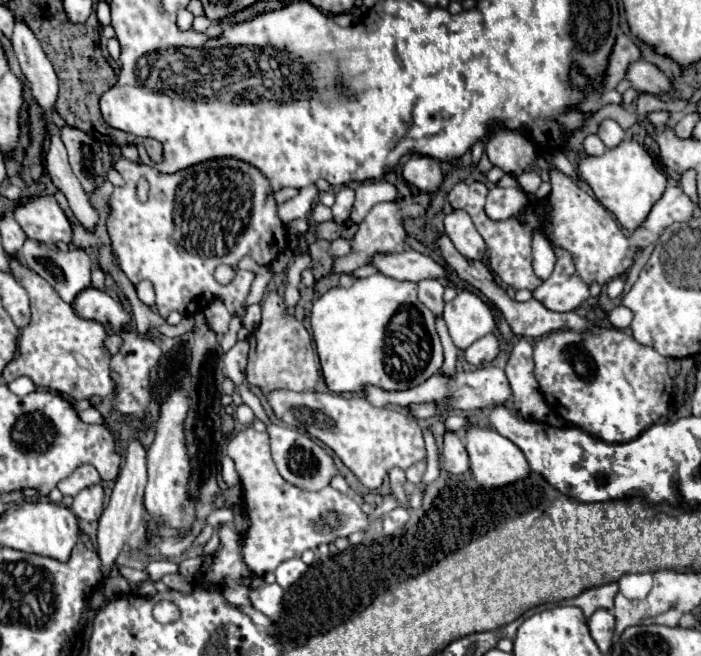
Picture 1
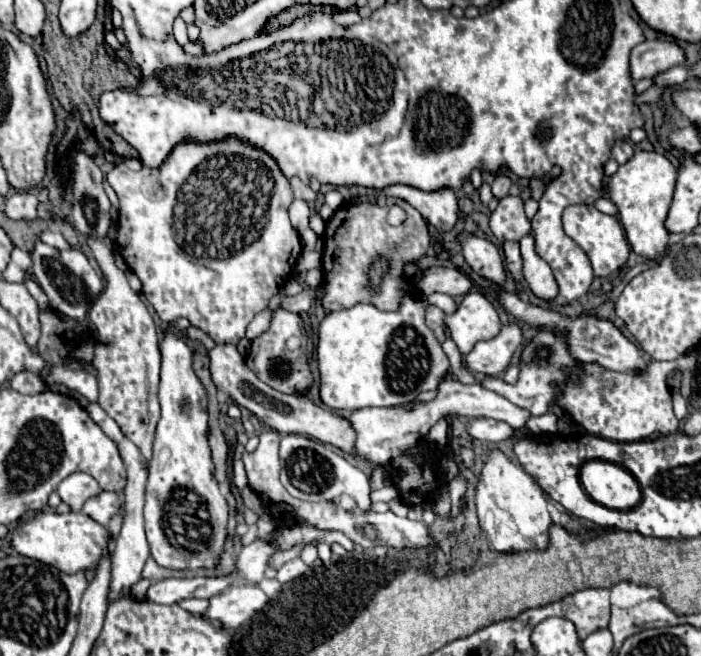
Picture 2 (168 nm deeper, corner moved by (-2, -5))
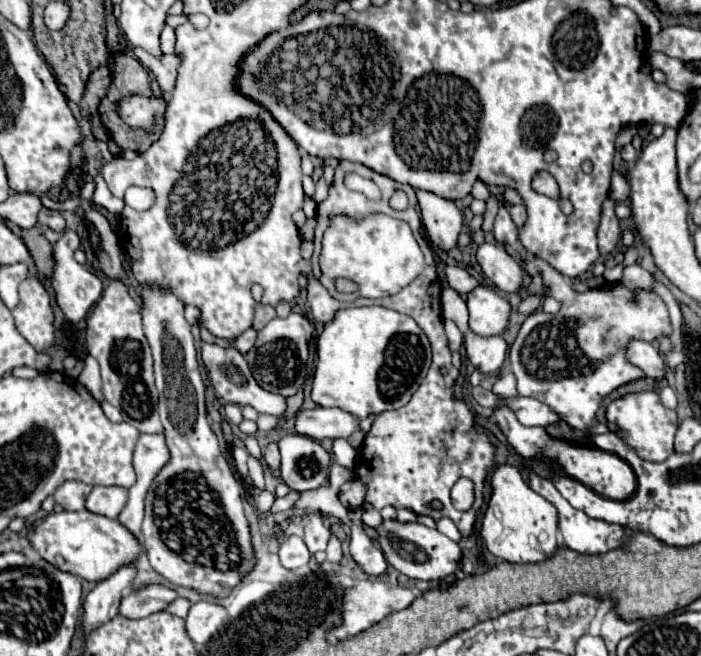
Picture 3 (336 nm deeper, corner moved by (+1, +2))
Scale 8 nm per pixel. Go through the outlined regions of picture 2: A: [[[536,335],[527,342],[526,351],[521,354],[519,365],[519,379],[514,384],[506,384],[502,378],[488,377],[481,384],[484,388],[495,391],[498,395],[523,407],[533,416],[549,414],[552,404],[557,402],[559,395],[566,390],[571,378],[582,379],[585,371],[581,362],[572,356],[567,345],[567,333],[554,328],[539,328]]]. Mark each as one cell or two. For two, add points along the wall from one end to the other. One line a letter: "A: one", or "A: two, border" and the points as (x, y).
A: one

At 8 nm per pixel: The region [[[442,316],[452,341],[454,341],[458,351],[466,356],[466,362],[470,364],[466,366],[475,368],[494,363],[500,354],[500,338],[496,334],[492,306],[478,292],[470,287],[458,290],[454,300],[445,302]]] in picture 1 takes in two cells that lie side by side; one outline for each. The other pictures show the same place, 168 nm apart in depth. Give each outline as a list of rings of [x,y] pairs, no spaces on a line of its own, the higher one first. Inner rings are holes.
[[[470,287],[458,290],[454,300],[445,302],[442,316],[452,341],[462,353],[476,340],[496,332],[492,306]]]
[[[496,332],[486,334],[486,336],[473,342],[463,356],[466,356],[468,367],[481,367],[485,364],[494,363],[496,357],[500,354],[500,338]]]

